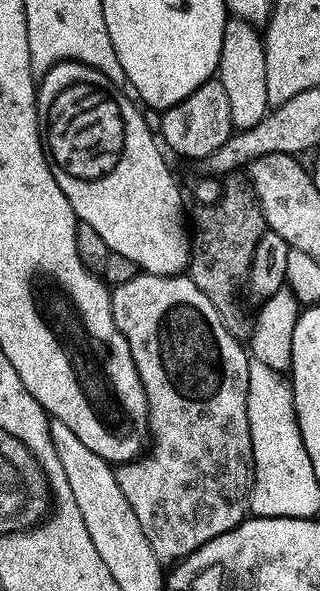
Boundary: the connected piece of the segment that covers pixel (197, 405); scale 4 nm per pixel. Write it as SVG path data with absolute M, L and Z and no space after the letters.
M138 272L133 279L127 283L112 287L111 308L113 319L127 344L131 348L131 356L136 360L135 368L139 372L139 378L143 380L143 388L147 392L149 401L149 433L151 435L151 449L147 456L142 456L131 462L120 463L116 467L116 475L119 488L123 490L124 496L131 504L141 525L145 538L149 540L156 558L162 562L177 562L185 558L191 552L199 549L208 540L214 539L223 532L235 528L244 522L249 510L249 494L253 490L253 449L251 448L251 432L247 420L247 372L251 361L246 347L236 342L234 331L230 329L224 318L199 292L199 288L187 276L174 276L171 274L147 274Z

